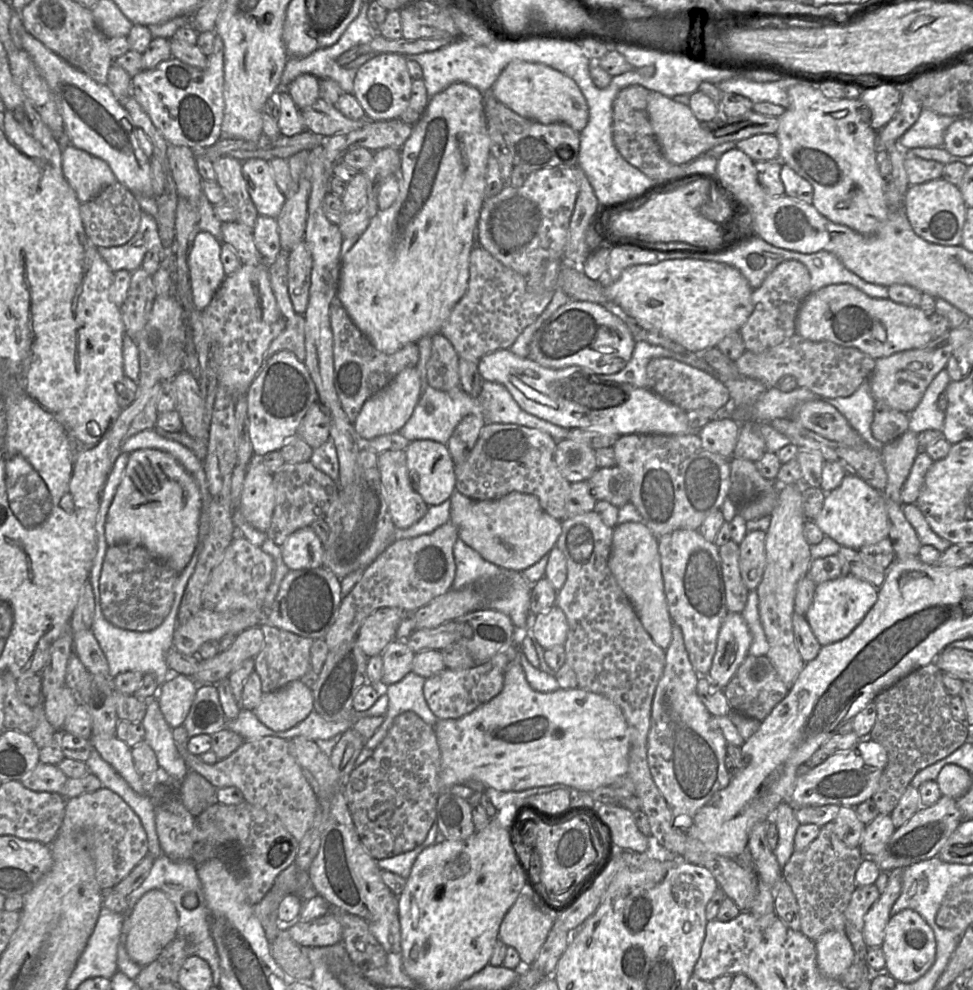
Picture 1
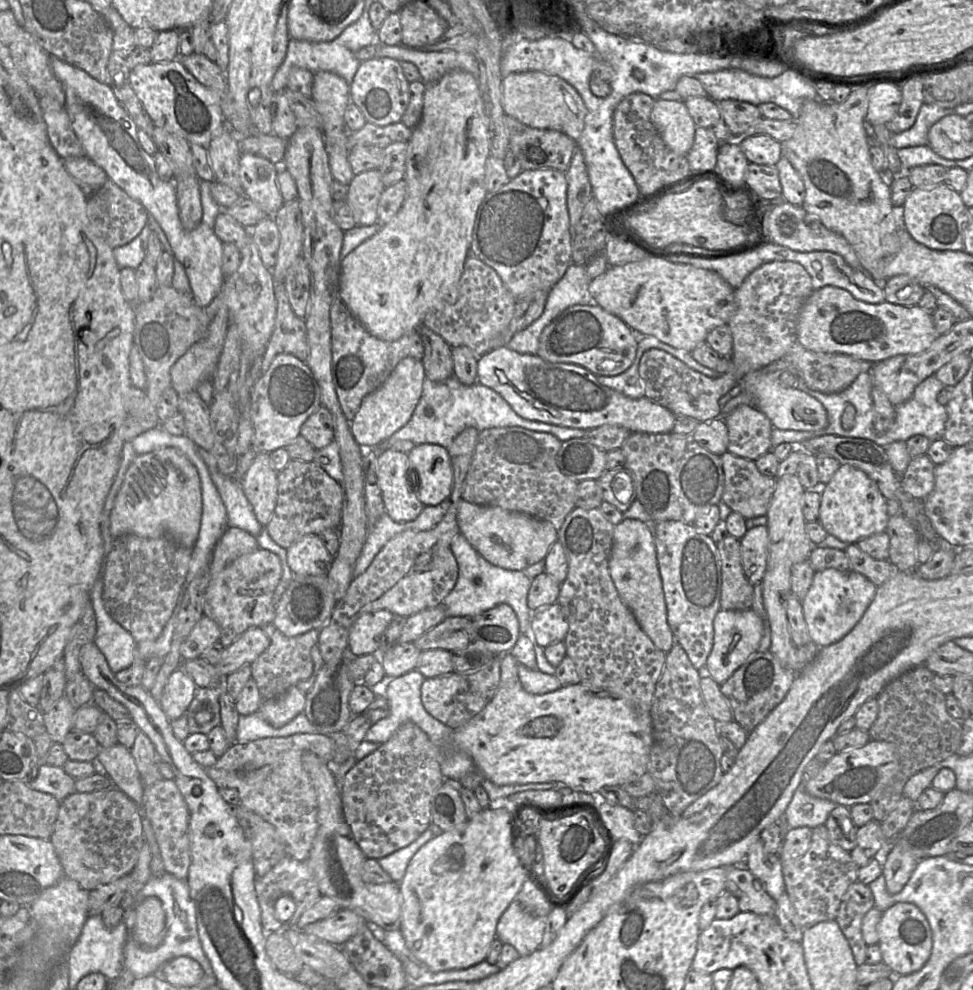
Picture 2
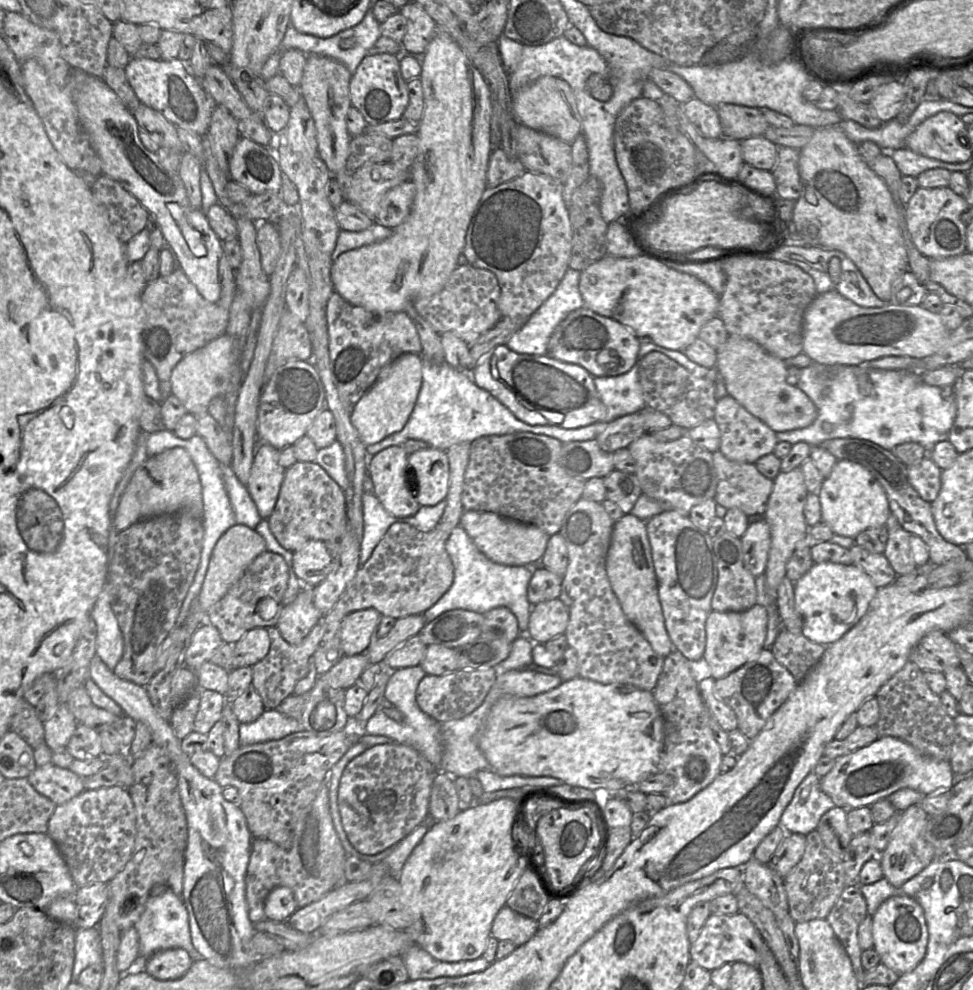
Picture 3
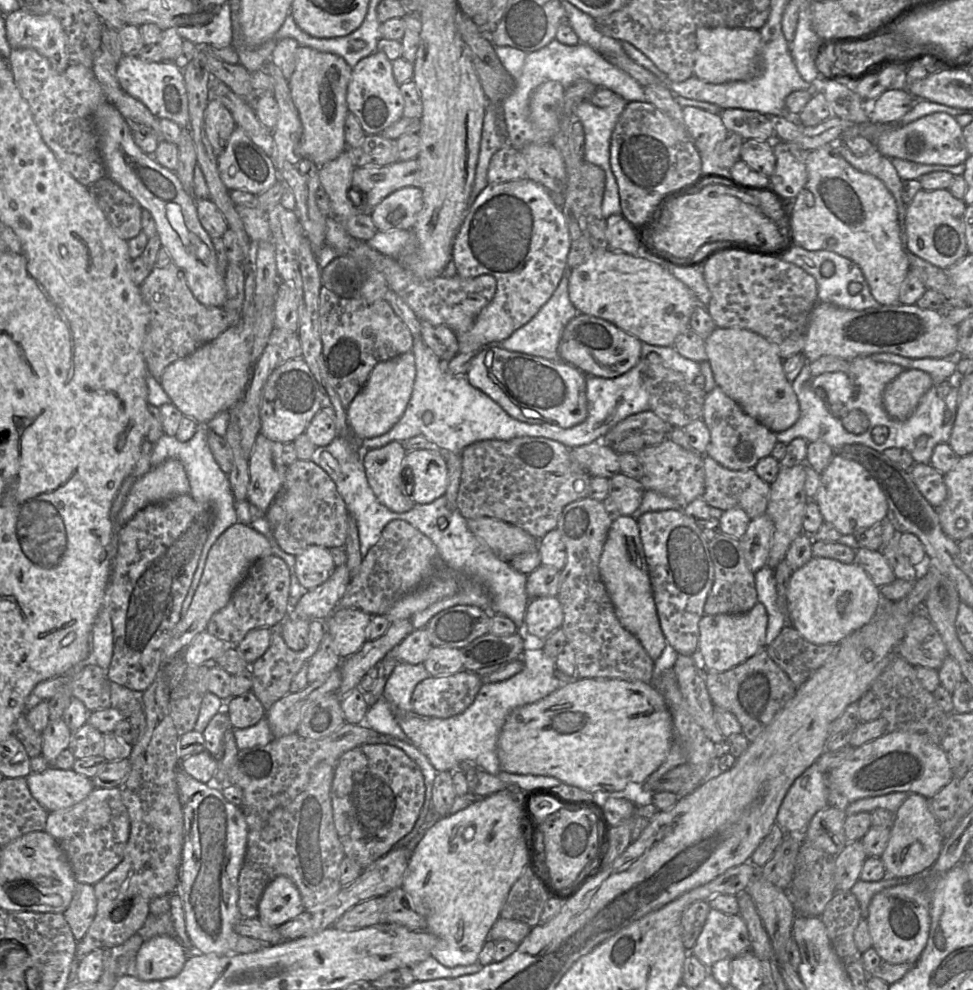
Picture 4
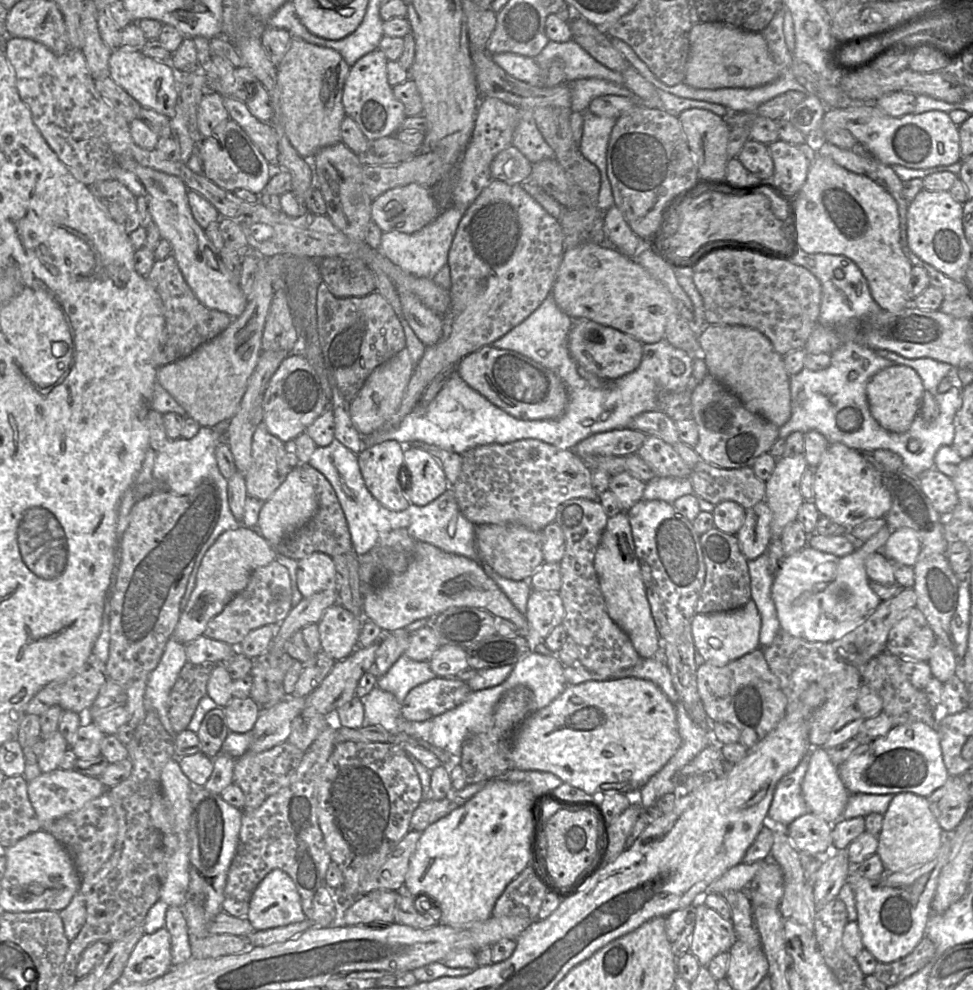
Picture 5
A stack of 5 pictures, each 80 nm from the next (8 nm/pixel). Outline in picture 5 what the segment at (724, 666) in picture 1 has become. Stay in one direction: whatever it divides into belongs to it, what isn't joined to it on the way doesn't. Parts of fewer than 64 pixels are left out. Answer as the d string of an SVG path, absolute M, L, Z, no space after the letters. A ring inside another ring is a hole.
M752 599L733 611L695 614L691 625L696 650L705 662L715 666L724 666L760 647L761 616Z

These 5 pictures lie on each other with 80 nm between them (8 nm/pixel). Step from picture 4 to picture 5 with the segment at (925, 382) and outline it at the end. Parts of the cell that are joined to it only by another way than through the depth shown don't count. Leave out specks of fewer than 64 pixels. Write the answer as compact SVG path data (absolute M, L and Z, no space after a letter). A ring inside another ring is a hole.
M893 364L877 372L867 383L866 394L870 413L885 430L903 433L910 428L919 414L924 391L923 382L913 368Z

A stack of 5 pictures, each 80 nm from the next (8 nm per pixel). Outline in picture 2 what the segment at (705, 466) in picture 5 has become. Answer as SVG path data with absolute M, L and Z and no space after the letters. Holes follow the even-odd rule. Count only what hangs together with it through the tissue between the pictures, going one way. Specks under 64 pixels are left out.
M728 451L720 458L724 472L721 501L745 519L767 515L777 478L761 474L755 461Z

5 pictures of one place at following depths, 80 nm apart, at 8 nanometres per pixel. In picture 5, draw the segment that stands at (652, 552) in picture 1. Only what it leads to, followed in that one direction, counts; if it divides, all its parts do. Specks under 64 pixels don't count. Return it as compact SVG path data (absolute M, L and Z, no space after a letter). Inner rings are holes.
M626 512L610 517L596 551L594 566L610 618L629 636L641 658L654 657L661 647L646 595L632 529Z

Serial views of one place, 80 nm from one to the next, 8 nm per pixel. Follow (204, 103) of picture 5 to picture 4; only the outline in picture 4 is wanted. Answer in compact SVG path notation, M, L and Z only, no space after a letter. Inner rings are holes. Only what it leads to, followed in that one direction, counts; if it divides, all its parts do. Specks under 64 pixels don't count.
M211 98L205 111L205 131L214 153L218 156L226 147L236 123L222 102Z

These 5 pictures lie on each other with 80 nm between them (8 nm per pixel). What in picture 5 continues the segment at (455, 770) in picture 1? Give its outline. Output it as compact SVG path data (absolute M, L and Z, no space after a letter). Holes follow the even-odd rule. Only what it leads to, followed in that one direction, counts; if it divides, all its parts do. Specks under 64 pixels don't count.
M626 677L622 679L587 681L577 685L568 685L548 706L530 713L518 727L514 726L505 732L502 747L505 752L511 751L511 768L523 771L537 770L550 772L558 776L564 783L577 787L587 794L595 795L596 793L603 793L603 795L613 795L619 792L627 793L641 789L652 776L668 763L680 746L681 736L678 729L675 705L653 682L636 677Z

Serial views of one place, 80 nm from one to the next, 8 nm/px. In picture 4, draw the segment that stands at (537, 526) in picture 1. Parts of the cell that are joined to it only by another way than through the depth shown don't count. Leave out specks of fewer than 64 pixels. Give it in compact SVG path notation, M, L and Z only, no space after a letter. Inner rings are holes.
M491 517L466 520L470 531L502 561L538 550L539 540L517 526Z

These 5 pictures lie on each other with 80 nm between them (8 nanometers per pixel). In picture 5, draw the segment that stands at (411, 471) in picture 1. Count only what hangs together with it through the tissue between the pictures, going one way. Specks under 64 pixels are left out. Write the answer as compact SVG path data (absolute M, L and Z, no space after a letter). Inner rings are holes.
M408 445L404 450L403 466L399 472L403 478L403 491L411 504L425 506L443 494L450 486L445 473L438 462L427 451Z

